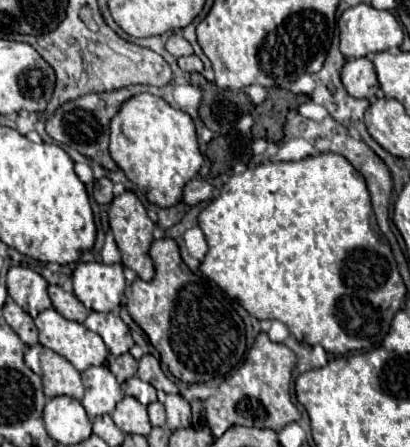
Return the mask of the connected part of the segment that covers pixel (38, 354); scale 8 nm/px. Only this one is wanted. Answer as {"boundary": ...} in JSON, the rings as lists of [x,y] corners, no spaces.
{"boundary":[[[38,343],[26,349],[24,361],[36,375],[40,375],[46,397],[68,395],[78,401],[84,397],[84,385],[80,381],[80,373],[62,355]]]}

